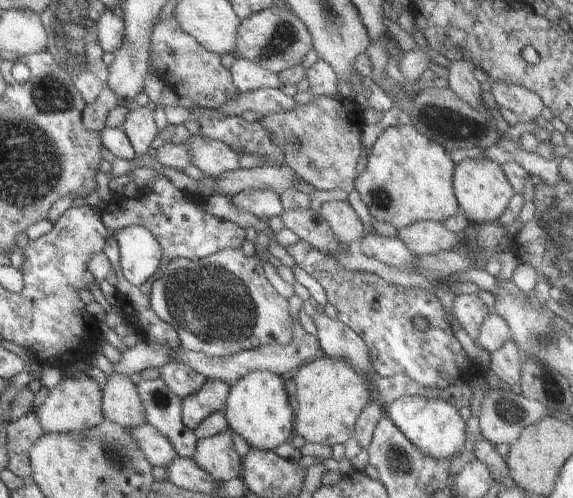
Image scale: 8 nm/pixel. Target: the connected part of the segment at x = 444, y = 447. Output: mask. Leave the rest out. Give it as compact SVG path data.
M400 396L394 402L384 406L385 417L398 428L398 432L418 448L420 454L436 458L436 460L450 460L454 458L464 442L465 422L460 418L459 412L454 406L440 402L440 400L428 400L420 396Z

